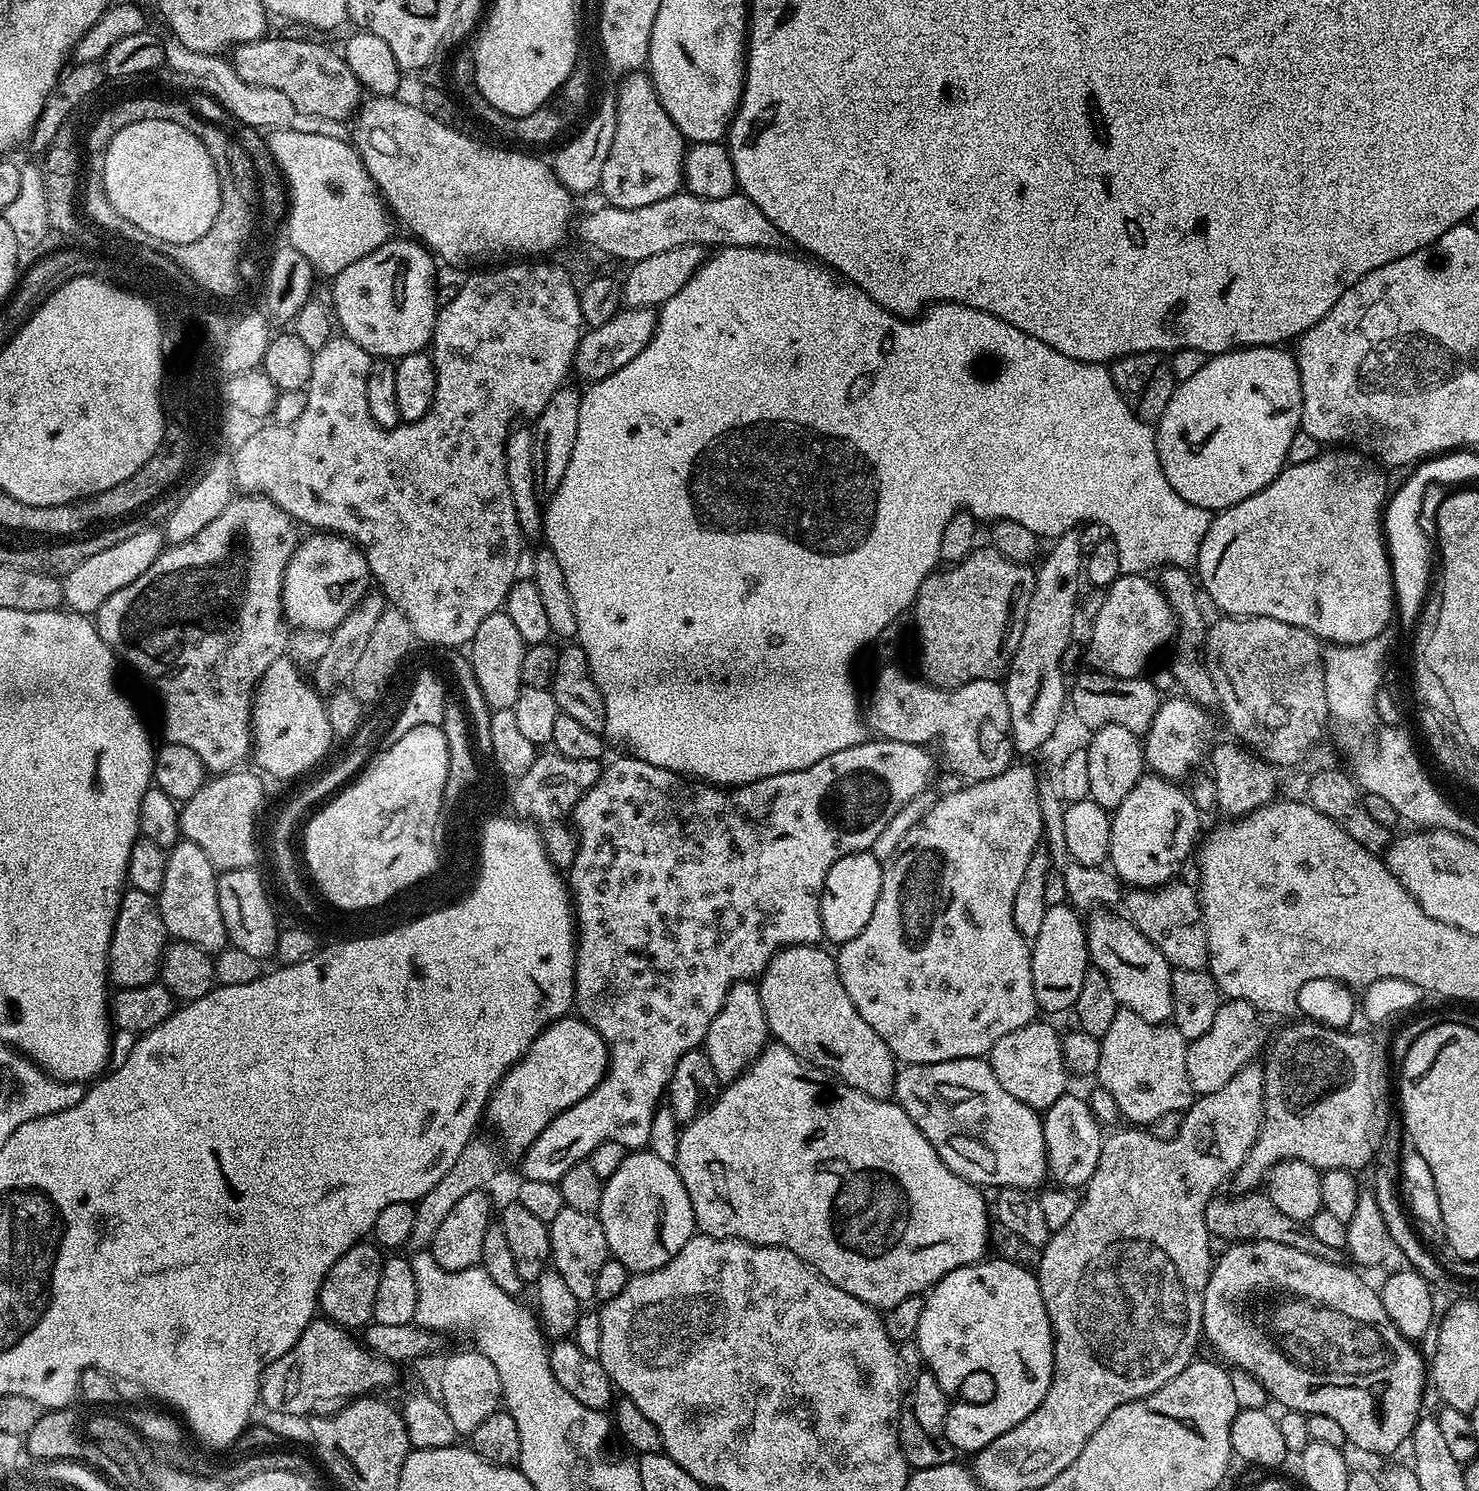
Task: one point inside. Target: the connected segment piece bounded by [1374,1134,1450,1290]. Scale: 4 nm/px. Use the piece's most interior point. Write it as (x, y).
(1402, 1234)

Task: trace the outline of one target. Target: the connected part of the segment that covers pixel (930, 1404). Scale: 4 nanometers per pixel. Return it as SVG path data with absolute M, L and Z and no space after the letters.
M921 1370L912 1380L912 1385L907 1385L900 1401L900 1449L906 1458L909 1469L929 1468L930 1466L942 1466L953 1463L957 1459L958 1453L954 1445L946 1438L944 1423L948 1417L950 1407L950 1396L938 1386L934 1374L927 1370Z

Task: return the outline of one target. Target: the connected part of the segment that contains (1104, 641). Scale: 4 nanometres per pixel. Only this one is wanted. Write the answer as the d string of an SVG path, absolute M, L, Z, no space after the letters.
M1119 575L1112 584L1109 584L1103 593L1104 601L1096 612L1096 621L1092 624L1092 637L1088 640L1088 664L1089 669L1097 672L1105 672L1108 676L1118 678L1130 678L1140 676L1143 668L1152 660L1152 655L1160 647L1167 645L1174 636L1174 617L1166 598L1160 592L1159 583L1148 581L1147 575L1126 576Z

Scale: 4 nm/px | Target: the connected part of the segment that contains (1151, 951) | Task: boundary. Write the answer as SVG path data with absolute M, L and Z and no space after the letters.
M1096 910L1087 917L1086 931L1088 933L1088 958L1091 967L1097 968L1102 974L1106 974L1106 982L1110 982L1110 990L1114 990L1114 998L1121 1008L1128 1008L1138 1018L1146 1018L1151 1024L1166 1024L1172 1020L1172 974L1173 967L1168 959L1150 942L1143 934L1130 923L1123 915L1115 916L1112 910Z

